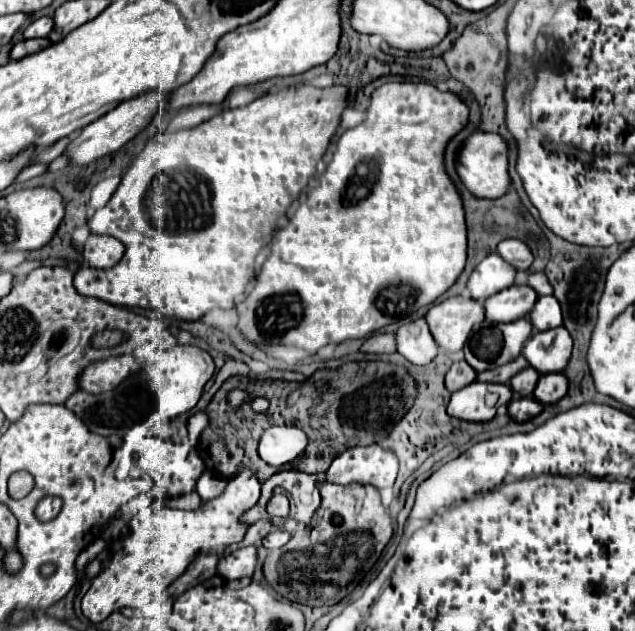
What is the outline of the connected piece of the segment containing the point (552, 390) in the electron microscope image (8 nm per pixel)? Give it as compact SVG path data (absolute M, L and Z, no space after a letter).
M543 374L537 382L533 396L541 404L555 404L567 394L567 388L569 388L569 380L565 380L565 374Z

